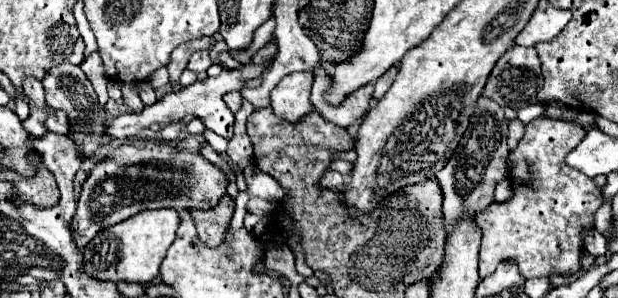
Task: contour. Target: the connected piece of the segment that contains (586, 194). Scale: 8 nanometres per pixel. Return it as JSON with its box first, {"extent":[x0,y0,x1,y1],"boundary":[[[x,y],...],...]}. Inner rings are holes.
{"extent":[476,117,602,279],"boundary":[[[538,117],[526,125],[526,133],[520,139],[518,147],[510,153],[510,183],[512,183],[512,199],[504,203],[492,203],[490,209],[476,215],[476,223],[482,229],[482,245],[480,245],[480,277],[488,277],[494,273],[498,263],[506,259],[514,259],[518,263],[520,275],[524,279],[530,277],[550,277],[550,275],[574,275],[580,269],[580,253],[584,233],[594,227],[594,215],[602,205],[602,191],[594,183],[592,177],[582,175],[566,165],[568,151],[574,149],[584,139],[584,127],[564,121]]]}

